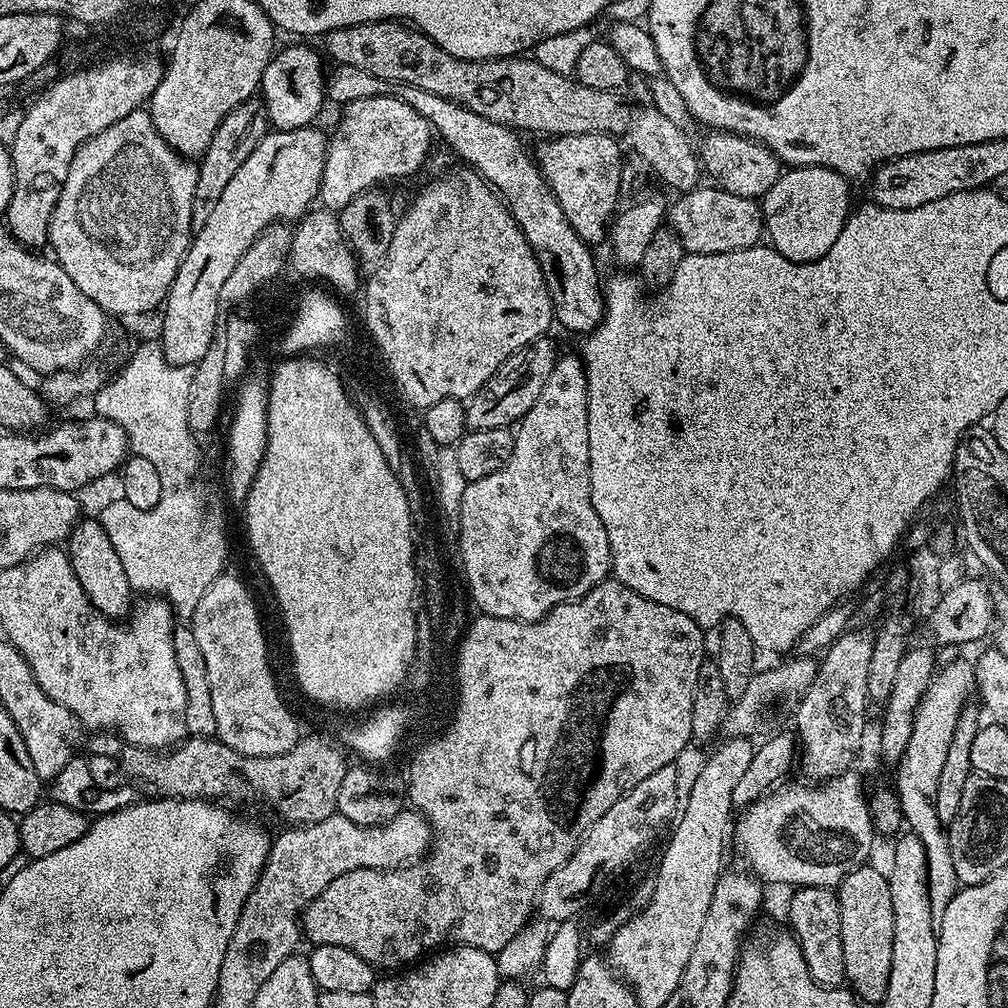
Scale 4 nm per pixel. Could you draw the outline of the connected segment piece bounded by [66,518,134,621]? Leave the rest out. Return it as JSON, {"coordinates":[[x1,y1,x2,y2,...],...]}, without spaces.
{"coordinates":[[81,519,66,541,66,551,72,559,74,574,82,590,86,590,86,598,90,598,92,605,110,620,119,621,127,617,134,607,134,593,130,582,126,582,126,570,122,570,118,554,114,554,110,534,106,534,99,519]]}

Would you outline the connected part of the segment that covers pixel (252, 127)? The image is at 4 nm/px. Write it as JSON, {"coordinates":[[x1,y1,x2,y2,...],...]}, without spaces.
{"coordinates":[[253,98,242,102,218,126,218,130,212,136,210,146,204,155,199,157,196,173,198,182,194,186,194,206,190,208,190,218,192,219,193,233,202,230,206,222,210,219,210,213,214,211,214,205,218,203,218,198,222,198,222,190,226,190,230,178,238,174,238,166,254,154,258,142,267,136,270,131,268,122,268,111,264,108,264,101,260,98]]}

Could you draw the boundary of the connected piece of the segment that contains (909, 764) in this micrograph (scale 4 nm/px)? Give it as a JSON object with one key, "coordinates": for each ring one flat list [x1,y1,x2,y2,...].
{"coordinates":[[960,660,957,664,948,664,933,675,931,684,925,690,920,706,916,711,913,734,908,749,898,761,895,791,902,801,902,816,907,827,926,846,926,866,928,867,928,885,930,886,930,910,937,922,946,914,946,906,956,896,961,887,958,874,954,870,954,854,950,854,945,825,940,823,936,813,936,791,938,774,946,763,946,750,954,738,954,726,958,726,960,711,969,703,969,692,974,686,974,668,971,663]]}

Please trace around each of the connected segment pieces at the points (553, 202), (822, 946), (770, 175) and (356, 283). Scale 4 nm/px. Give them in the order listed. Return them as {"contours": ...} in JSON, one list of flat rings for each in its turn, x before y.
{"contours":[[[336,64,326,76,326,96,338,106,349,101,375,96,393,96,401,99,408,106,422,114,432,128,461,156,465,165,471,166,500,193,505,204,518,222,518,226,528,239,528,245,536,252,538,266,542,270,542,278,550,290,552,310,557,325,561,324,568,332,593,332,600,325,604,316,604,289,602,276,596,269,596,260,592,257,593,249,585,244,584,239,570,226,554,190,541,172,539,163,531,151,524,149,517,133,498,122,490,122,490,118,482,118,482,114,474,114,474,110,463,108,452,100,442,98,438,94,430,94,430,90,418,90,418,86,410,86,402,82,394,82,386,78,374,78,367,70,358,70,358,66]],[[797,887,788,900,788,920,790,931,795,936,806,958,810,974,819,984,834,988,845,983,844,963,842,962,842,918,838,910,838,898,830,888]],[[719,130,705,131,704,141,699,141,700,162,705,173,713,176,715,187,726,190,730,194,738,194,740,198,759,201,774,186,780,177,782,165,780,159,764,144,751,140,749,136,740,136,736,132]],[[329,210,309,211,299,217,292,233,292,254,290,257,290,268,293,268,300,276,312,280,308,282,320,282,325,280,329,289,337,288,340,292,352,292,361,287,362,275,358,267,356,255,342,239,340,222,335,211]]]}

